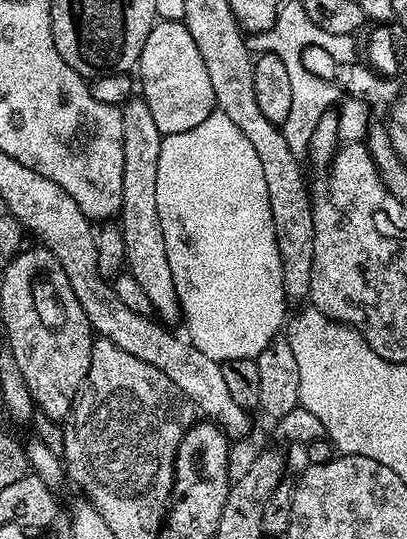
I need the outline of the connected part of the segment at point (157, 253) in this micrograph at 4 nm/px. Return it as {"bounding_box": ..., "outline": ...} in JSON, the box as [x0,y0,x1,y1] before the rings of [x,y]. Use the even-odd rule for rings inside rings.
{"bounding_box":[119,98,182,326],"outline":[[[144,98],[125,101],[123,111],[123,198],[119,213],[119,229],[125,242],[123,259],[129,263],[127,272],[143,288],[150,299],[156,319],[162,325],[172,326],[182,319],[181,303],[175,290],[175,278],[171,278],[171,262],[167,262],[167,246],[161,229],[161,219],[155,198],[155,182],[159,174],[159,150],[163,133],[155,126],[151,110]]]}

